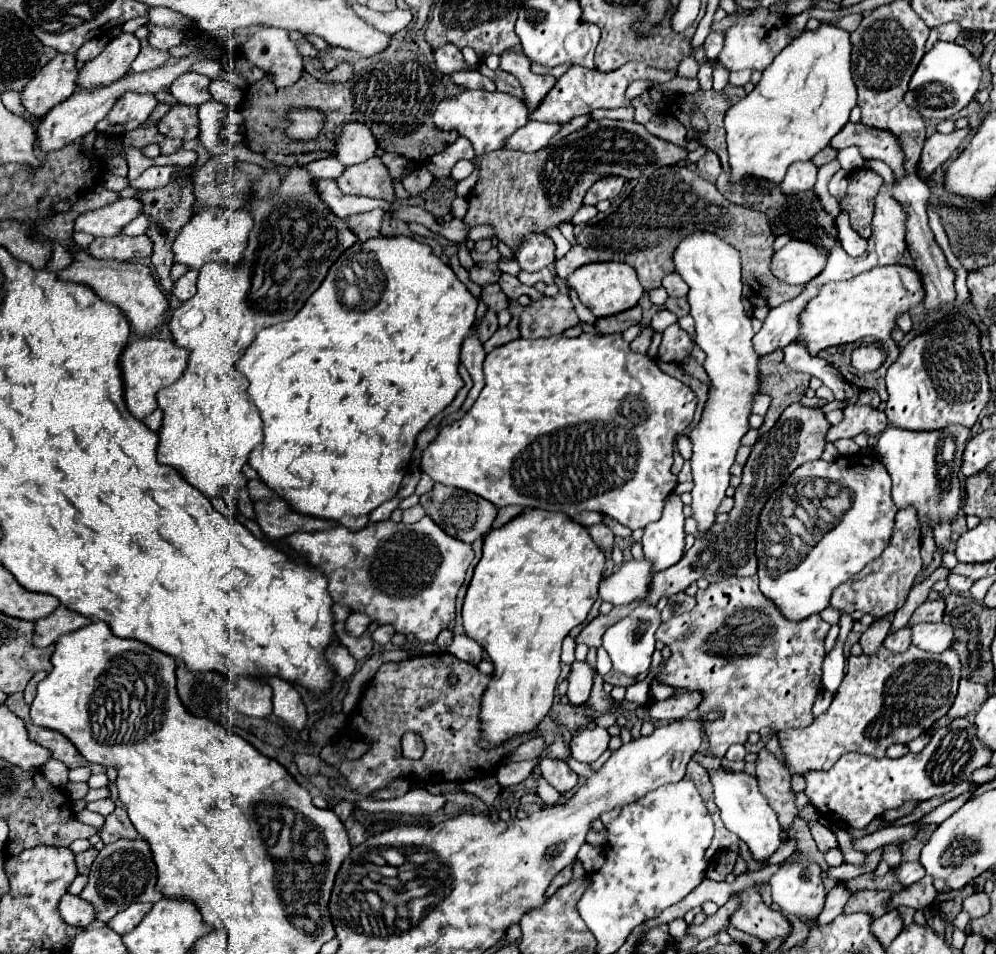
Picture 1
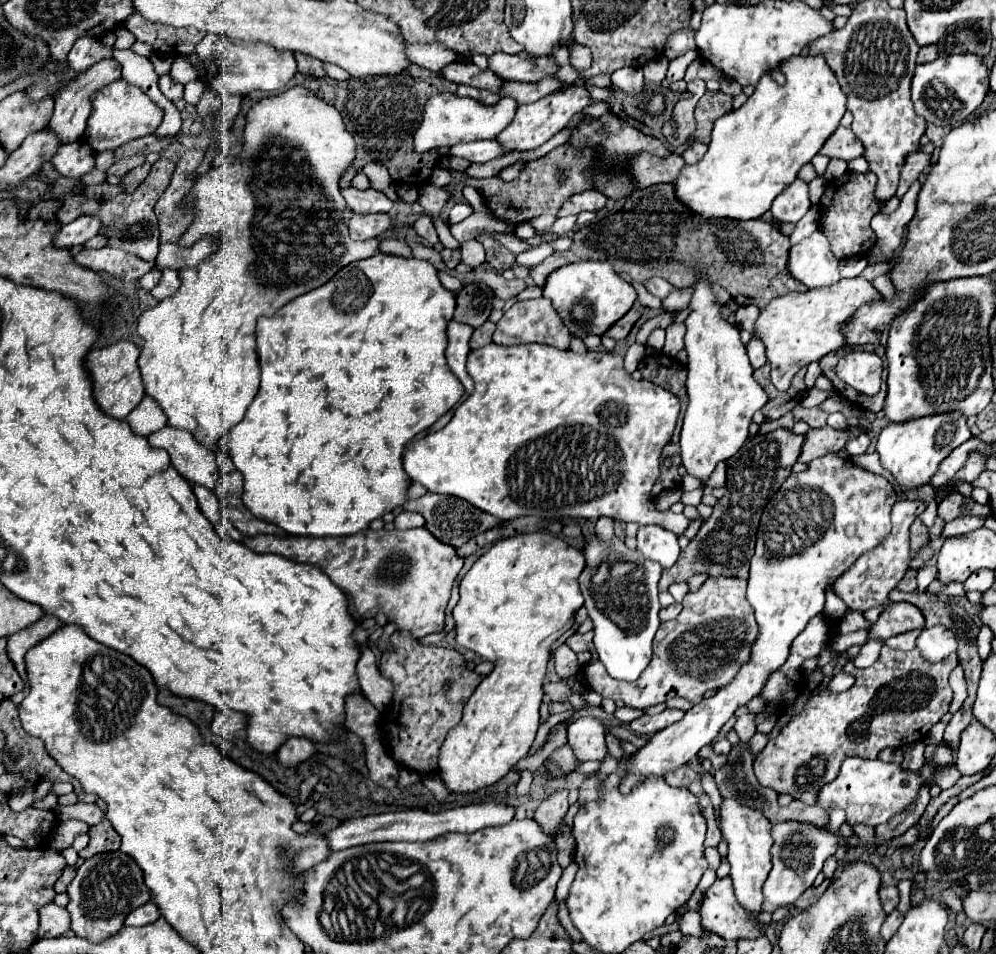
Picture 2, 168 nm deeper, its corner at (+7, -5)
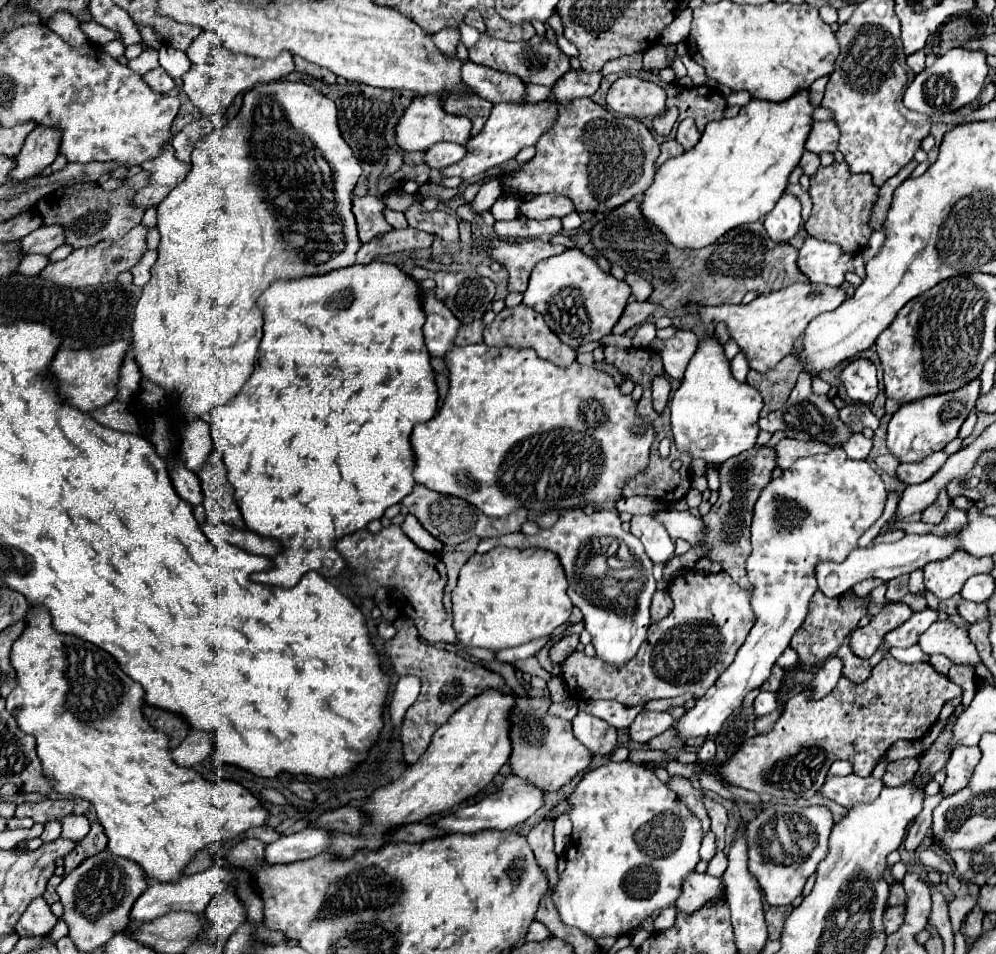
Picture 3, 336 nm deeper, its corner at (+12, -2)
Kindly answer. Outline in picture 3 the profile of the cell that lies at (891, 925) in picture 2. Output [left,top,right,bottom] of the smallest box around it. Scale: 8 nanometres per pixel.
[884,906,906,934]

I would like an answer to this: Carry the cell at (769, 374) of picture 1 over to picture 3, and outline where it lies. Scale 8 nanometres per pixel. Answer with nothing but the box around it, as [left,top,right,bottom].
[746,356,800,416]

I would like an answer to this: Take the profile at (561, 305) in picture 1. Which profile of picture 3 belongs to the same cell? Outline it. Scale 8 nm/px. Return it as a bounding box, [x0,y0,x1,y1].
[484,304,576,368]

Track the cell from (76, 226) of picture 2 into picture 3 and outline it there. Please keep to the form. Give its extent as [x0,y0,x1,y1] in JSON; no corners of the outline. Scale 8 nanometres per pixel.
[18,226,64,254]

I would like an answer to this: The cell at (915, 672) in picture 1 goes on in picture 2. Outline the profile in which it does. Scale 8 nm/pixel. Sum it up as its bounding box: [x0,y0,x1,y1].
[757,645,957,805]

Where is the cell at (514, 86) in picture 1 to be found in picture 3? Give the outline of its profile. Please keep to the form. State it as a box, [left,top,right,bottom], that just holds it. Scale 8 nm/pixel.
[552,70,602,102]

